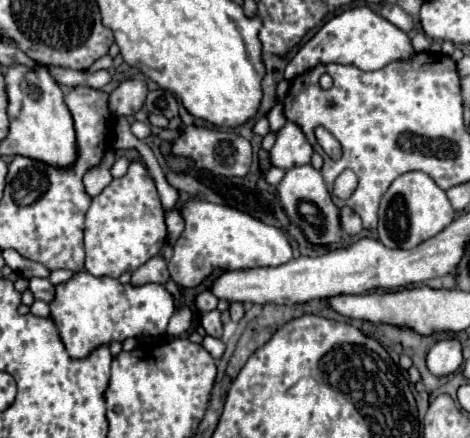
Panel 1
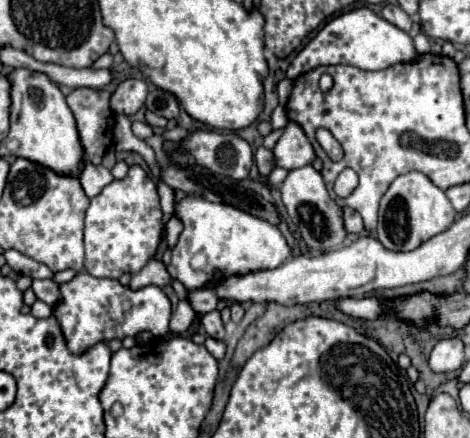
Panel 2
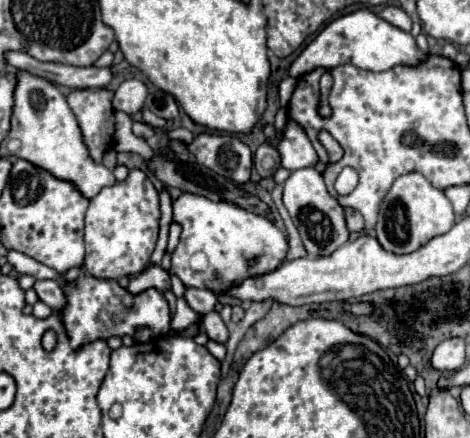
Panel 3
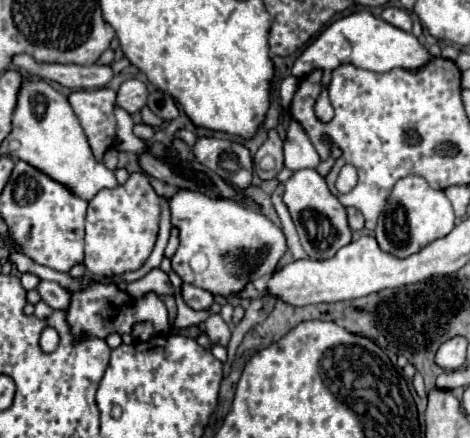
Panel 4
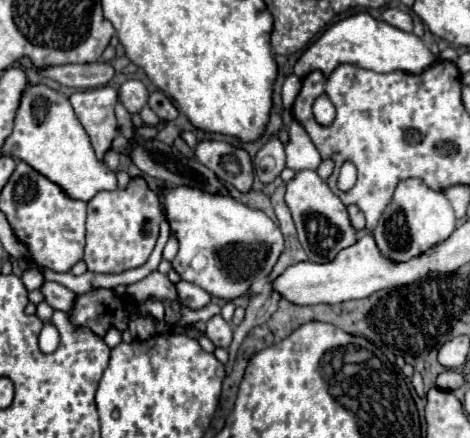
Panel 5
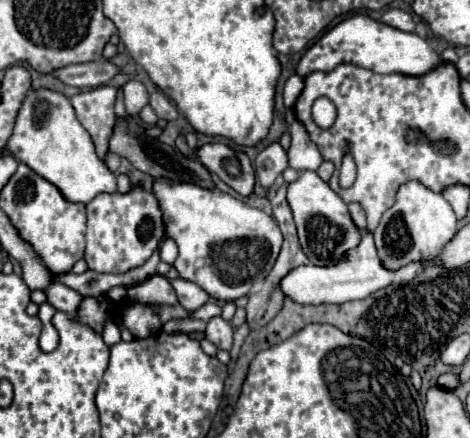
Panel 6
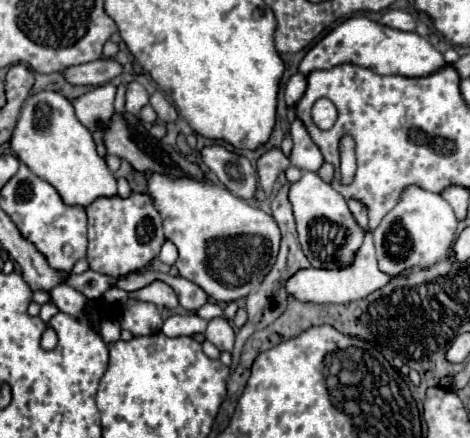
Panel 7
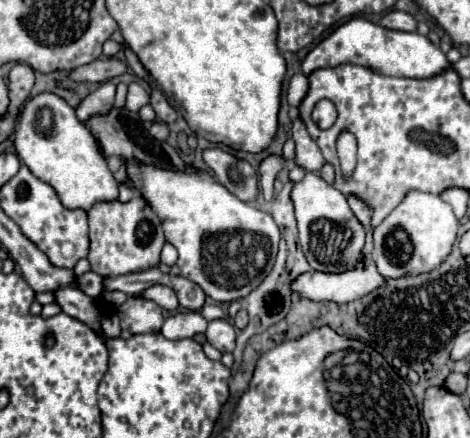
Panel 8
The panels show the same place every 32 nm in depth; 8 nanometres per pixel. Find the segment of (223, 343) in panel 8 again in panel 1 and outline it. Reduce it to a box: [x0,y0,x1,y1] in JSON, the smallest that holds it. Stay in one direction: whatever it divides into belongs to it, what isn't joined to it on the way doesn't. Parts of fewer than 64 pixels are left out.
[202,310,222,338]

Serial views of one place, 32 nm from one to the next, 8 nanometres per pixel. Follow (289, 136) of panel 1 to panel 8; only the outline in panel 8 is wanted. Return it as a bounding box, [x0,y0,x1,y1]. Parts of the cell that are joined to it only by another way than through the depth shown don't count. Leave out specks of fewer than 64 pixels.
[292,118,324,172]

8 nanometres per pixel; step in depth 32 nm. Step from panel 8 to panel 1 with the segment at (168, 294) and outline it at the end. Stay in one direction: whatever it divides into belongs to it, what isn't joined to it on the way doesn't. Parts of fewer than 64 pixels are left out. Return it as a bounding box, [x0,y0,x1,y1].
[132,254,170,284]

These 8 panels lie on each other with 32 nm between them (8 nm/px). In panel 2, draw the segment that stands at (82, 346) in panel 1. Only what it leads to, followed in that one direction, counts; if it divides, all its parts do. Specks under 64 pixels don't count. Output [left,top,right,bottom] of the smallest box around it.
[54,270,170,356]

